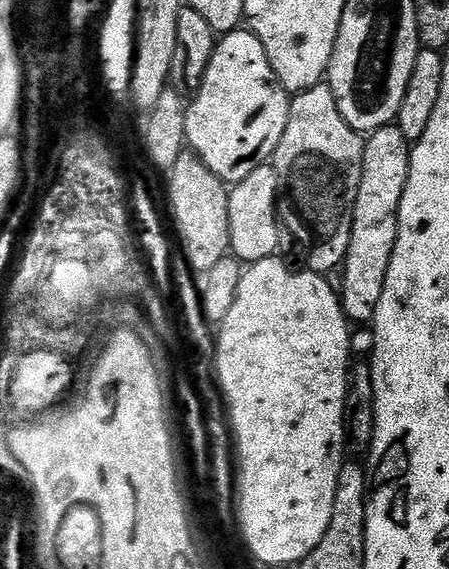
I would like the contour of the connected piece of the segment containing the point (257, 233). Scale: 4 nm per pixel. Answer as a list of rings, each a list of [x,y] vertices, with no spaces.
[[[272,165],[259,166],[241,183],[232,184],[229,192],[229,246],[242,264],[252,265],[278,254],[281,231],[277,228],[277,195],[279,199],[277,174]]]

